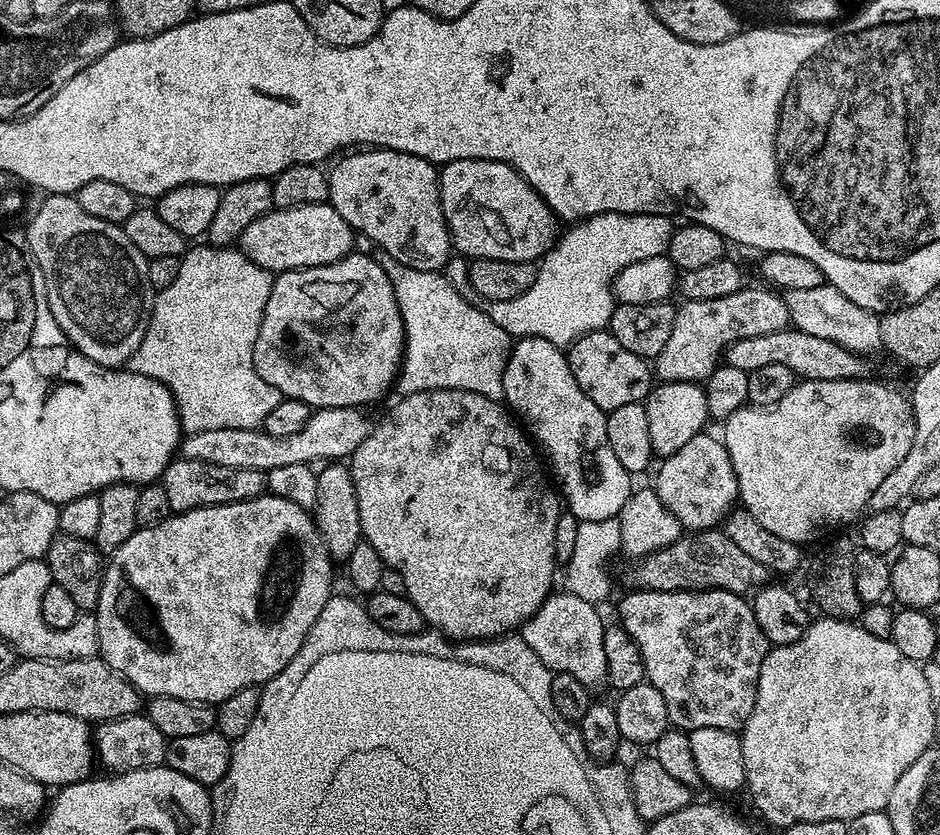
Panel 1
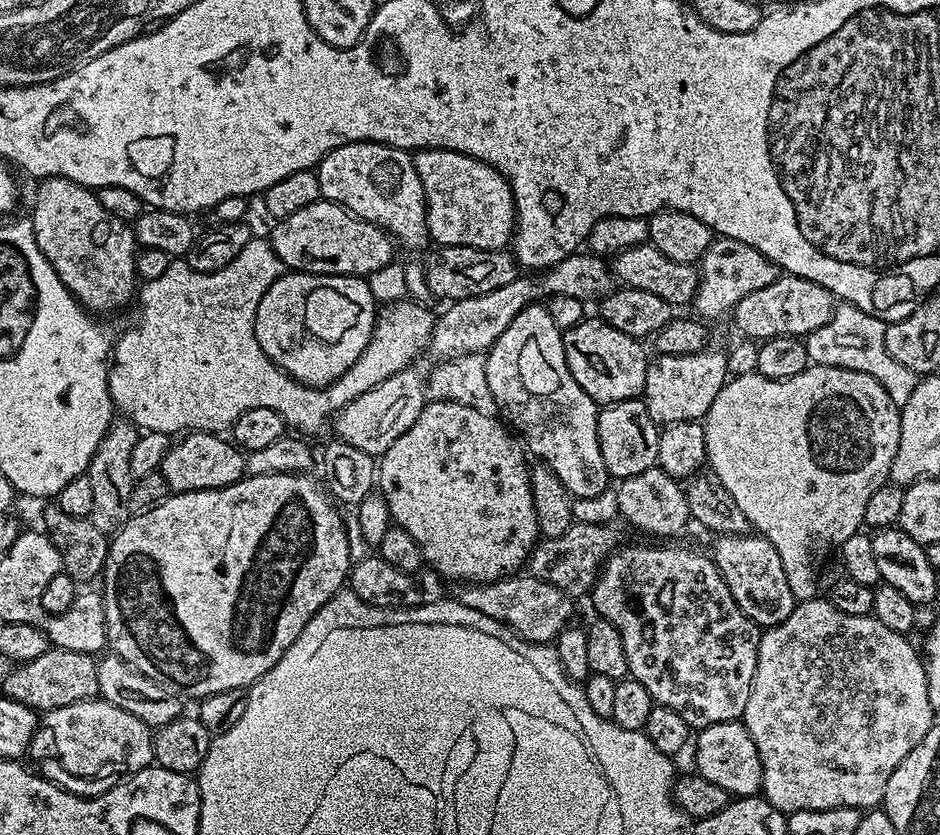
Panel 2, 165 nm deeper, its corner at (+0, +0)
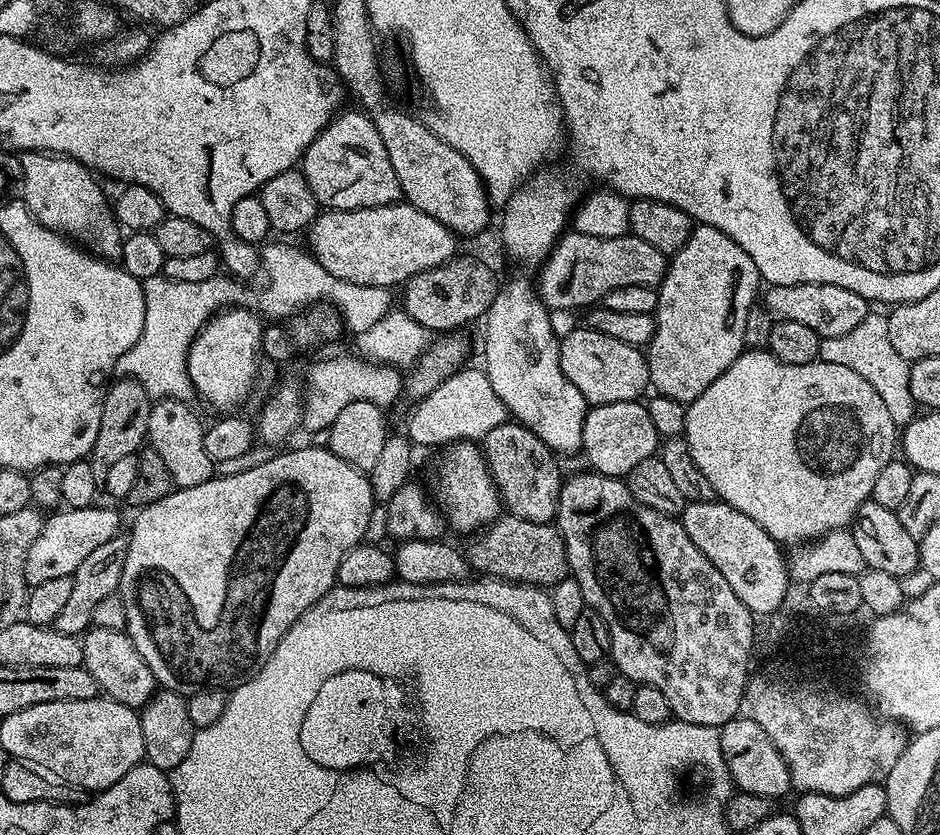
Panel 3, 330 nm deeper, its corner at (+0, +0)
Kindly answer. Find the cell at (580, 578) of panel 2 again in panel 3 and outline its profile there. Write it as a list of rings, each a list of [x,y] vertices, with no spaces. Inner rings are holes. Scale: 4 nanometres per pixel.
[[[501,514],[487,528],[469,535],[468,545],[462,551],[469,569],[487,574],[498,580],[511,580],[514,584],[535,584],[545,590],[562,582],[570,575],[568,555],[562,534],[555,523],[539,524],[511,514]]]

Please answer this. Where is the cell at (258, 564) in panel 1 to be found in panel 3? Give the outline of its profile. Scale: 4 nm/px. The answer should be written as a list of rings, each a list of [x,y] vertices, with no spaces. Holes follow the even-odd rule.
[[[293,447],[293,452],[272,454],[268,460],[252,470],[245,470],[242,474],[213,475],[211,480],[202,482],[202,486],[176,488],[166,498],[153,504],[147,504],[135,513],[136,521],[132,524],[132,533],[127,533],[128,549],[122,565],[121,582],[118,594],[126,606],[126,631],[134,642],[138,654],[146,658],[146,666],[154,674],[157,685],[170,692],[179,692],[187,698],[198,690],[207,688],[222,688],[231,690],[237,684],[244,684],[266,662],[270,662],[270,654],[278,650],[278,642],[314,606],[314,602],[321,600],[325,594],[337,587],[338,566],[342,558],[364,540],[367,527],[373,516],[374,497],[371,482],[363,472],[359,472],[350,462],[342,462],[338,454],[334,454],[328,447],[300,448]]]

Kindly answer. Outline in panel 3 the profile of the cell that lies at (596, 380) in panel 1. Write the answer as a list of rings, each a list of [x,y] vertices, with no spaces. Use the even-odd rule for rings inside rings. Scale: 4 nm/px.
[[[577,326],[565,340],[560,341],[560,361],[562,362],[562,374],[566,374],[566,378],[570,378],[570,382],[574,382],[574,386],[578,386],[578,390],[582,390],[582,398],[586,398],[589,405],[592,406],[609,404],[610,402],[639,401],[640,395],[646,390],[649,391],[650,388],[648,383],[648,357],[641,349],[630,346],[626,342],[618,342],[618,338],[609,338],[606,334],[598,334],[598,330],[590,330],[586,326]]]

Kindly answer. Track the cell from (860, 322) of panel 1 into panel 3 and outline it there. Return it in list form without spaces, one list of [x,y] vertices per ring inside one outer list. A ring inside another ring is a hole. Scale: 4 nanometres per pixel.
[[[869,311],[866,318],[862,318],[862,322],[858,326],[854,326],[854,330],[850,330],[847,334],[838,334],[838,338],[823,338],[820,341],[820,359],[826,362],[834,362],[834,366],[846,366],[850,370],[854,370],[854,374],[859,374],[861,378],[866,378],[866,382],[870,382],[870,386],[874,386],[874,390],[880,397],[882,403],[886,406],[886,411],[890,413],[890,418],[894,418],[897,426],[908,424],[916,419],[918,415],[918,405],[914,394],[910,394],[910,370],[912,364],[906,358],[902,358],[902,354],[898,354],[898,350],[894,350],[894,345],[890,343],[890,326],[888,325],[887,315],[881,314],[879,311]]]

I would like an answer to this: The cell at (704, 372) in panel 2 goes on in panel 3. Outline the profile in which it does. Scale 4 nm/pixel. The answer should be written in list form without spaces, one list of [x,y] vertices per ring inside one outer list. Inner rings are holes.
[[[696,224],[690,238],[686,238],[686,246],[669,259],[666,274],[656,289],[656,333],[646,346],[649,385],[659,395],[674,398],[674,402],[692,404],[745,351],[742,334],[746,331],[746,314],[757,303],[761,288],[758,270],[738,242],[722,234],[722,230],[714,230],[714,226]]]

